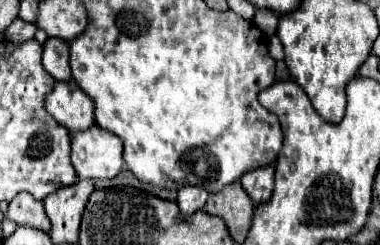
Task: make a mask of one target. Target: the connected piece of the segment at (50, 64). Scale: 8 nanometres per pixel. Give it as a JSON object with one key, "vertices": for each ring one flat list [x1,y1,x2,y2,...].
{"vertices":[[48,38,44,42,42,66,56,80,70,80,72,74,70,74,70,48,68,48,68,44,60,38]]}

